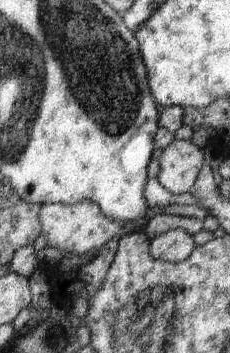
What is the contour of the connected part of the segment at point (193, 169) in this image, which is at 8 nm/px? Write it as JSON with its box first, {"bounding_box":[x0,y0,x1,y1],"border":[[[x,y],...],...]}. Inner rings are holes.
{"bounding_box":[157,140,205,195],"border":[[[175,140],[163,150],[157,180],[172,195],[190,193],[205,166],[204,150],[191,141]]]}

